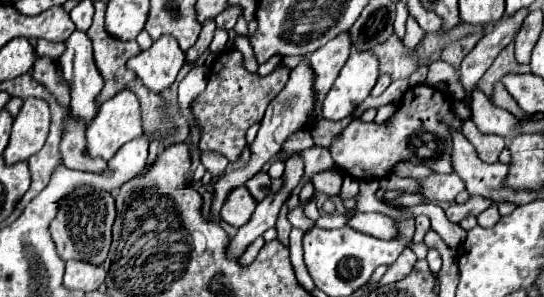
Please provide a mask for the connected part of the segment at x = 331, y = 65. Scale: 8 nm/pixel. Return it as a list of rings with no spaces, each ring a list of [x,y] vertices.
[[[342,32],[342,36],[336,36],[334,40],[330,40],[328,44],[324,44],[322,48],[318,48],[316,52],[312,52],[308,56],[310,66],[316,74],[314,88],[316,88],[316,94],[318,94],[314,120],[322,118],[322,100],[324,100],[326,92],[332,88],[340,68],[346,64],[348,56],[350,56],[350,48],[352,48],[350,32]]]

